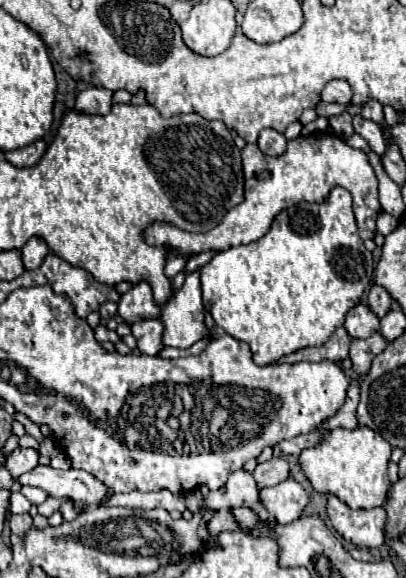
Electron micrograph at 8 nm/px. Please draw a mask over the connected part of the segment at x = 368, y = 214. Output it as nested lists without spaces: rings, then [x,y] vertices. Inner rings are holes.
[[[321,132],[315,136],[299,136],[287,142],[287,150],[281,156],[267,156],[259,150],[257,144],[247,144],[241,150],[243,158],[243,176],[245,176],[245,196],[237,208],[231,208],[221,222],[203,234],[193,234],[177,228],[169,222],[151,222],[143,240],[149,246],[169,246],[171,254],[189,258],[207,250],[229,250],[231,246],[241,246],[259,240],[271,226],[273,218],[287,206],[293,206],[301,200],[305,202],[323,202],[333,186],[343,186],[353,196],[353,212],[359,226],[359,236],[363,240],[375,236],[375,220],[381,214],[381,204],[377,196],[377,176],[365,156],[365,152],[351,148],[343,138]]]

